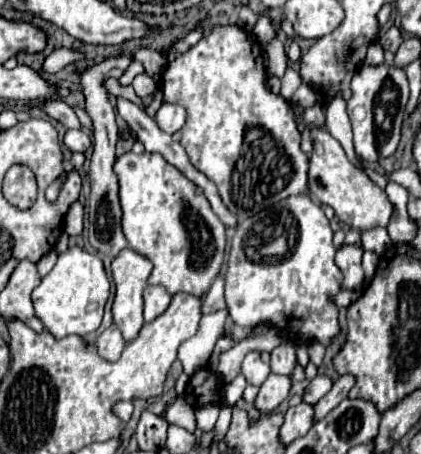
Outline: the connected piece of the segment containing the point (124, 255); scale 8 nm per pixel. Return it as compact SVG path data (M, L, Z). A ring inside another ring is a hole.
M123 249L111 263L113 281L115 281L115 297L113 297L113 321L121 329L125 343L133 341L143 327L143 289L147 285L147 277L151 275L153 263L139 255L133 249Z

